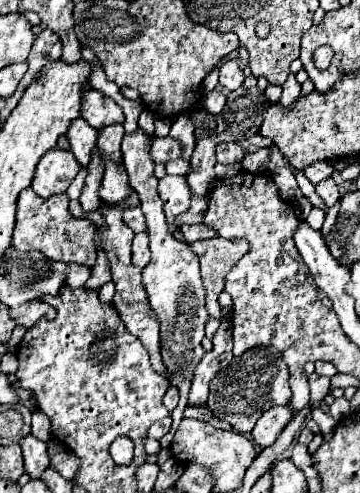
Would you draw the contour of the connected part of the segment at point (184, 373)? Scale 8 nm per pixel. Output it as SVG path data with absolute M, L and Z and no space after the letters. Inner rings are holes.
M138 129L138 133L134 135L124 135L122 139L124 167L130 179L130 187L140 197L140 207L146 217L146 233L150 237L150 251L152 251L150 263L142 269L142 283L150 307L158 313L162 361L166 365L166 373L170 373L168 379L172 385L178 385L180 381L192 381L194 371L204 355L202 339L204 339L208 313L204 307L204 285L200 279L198 257L190 251L190 245L174 239L168 231L162 201L156 191L158 179L152 173L154 163L148 155L148 147L150 147L150 137L142 129Z

